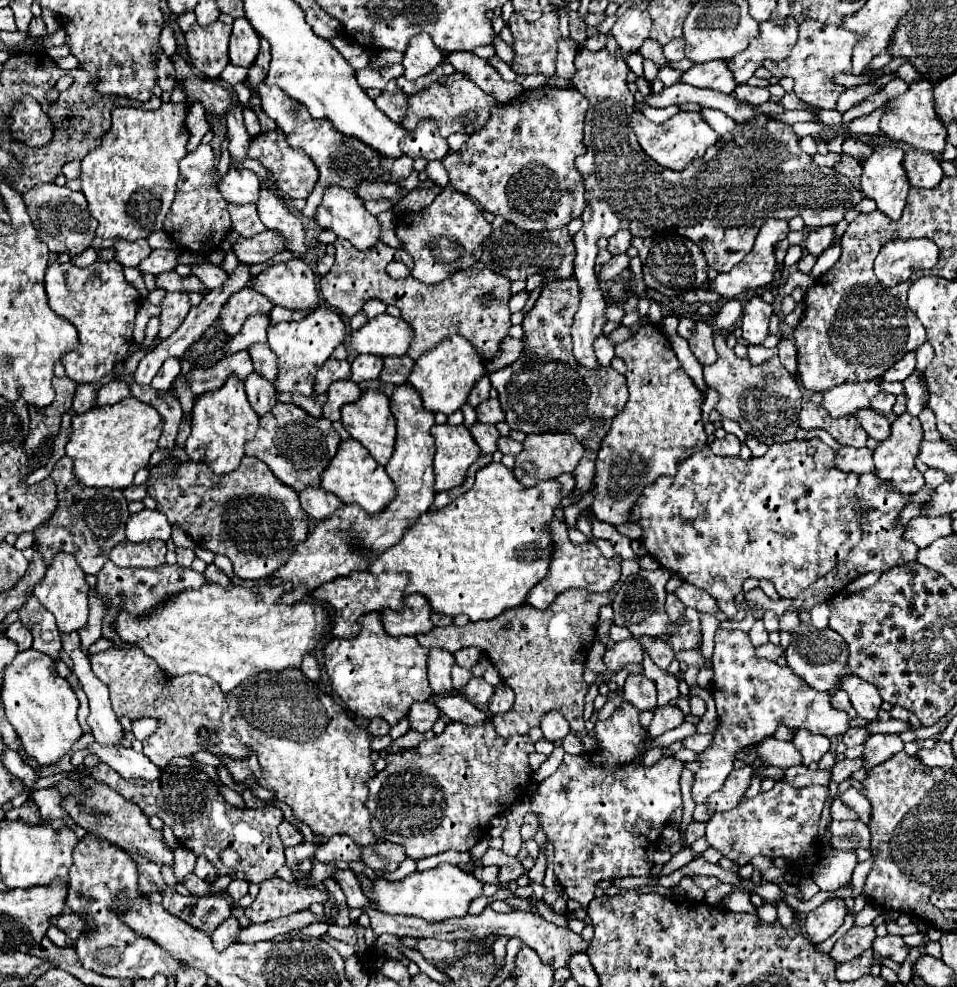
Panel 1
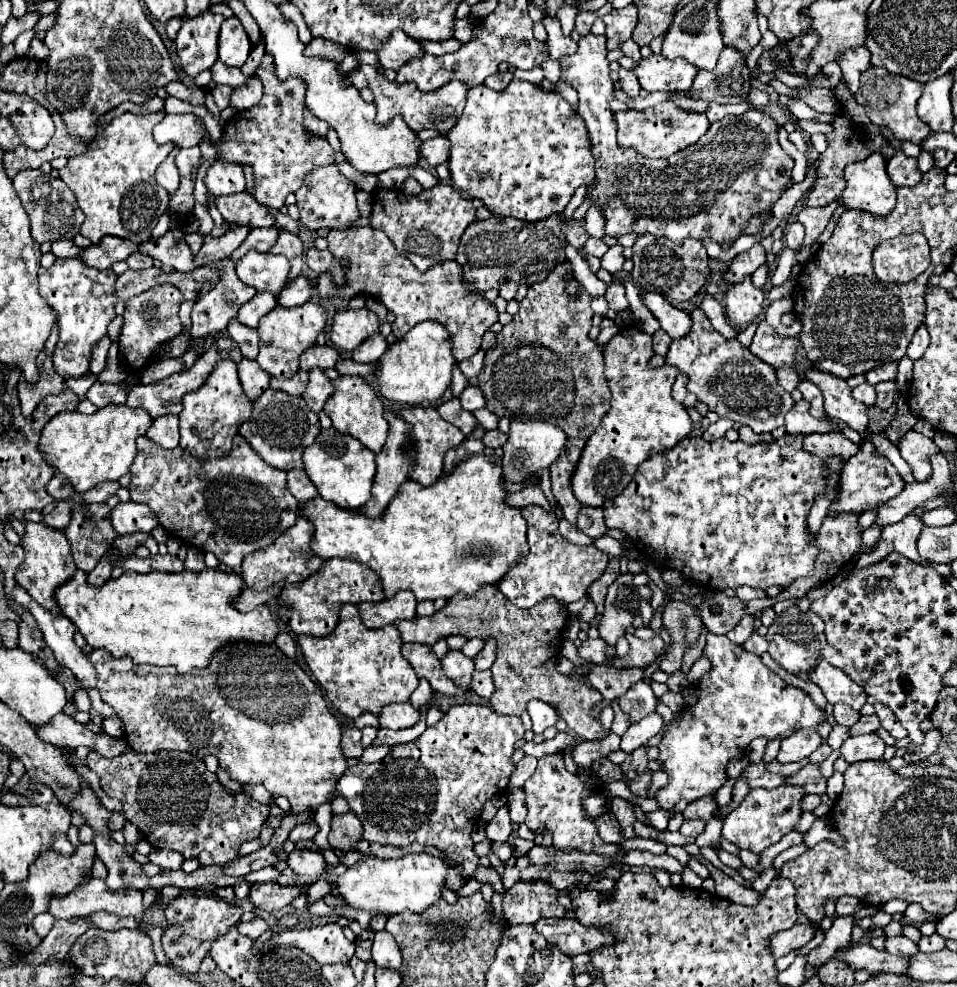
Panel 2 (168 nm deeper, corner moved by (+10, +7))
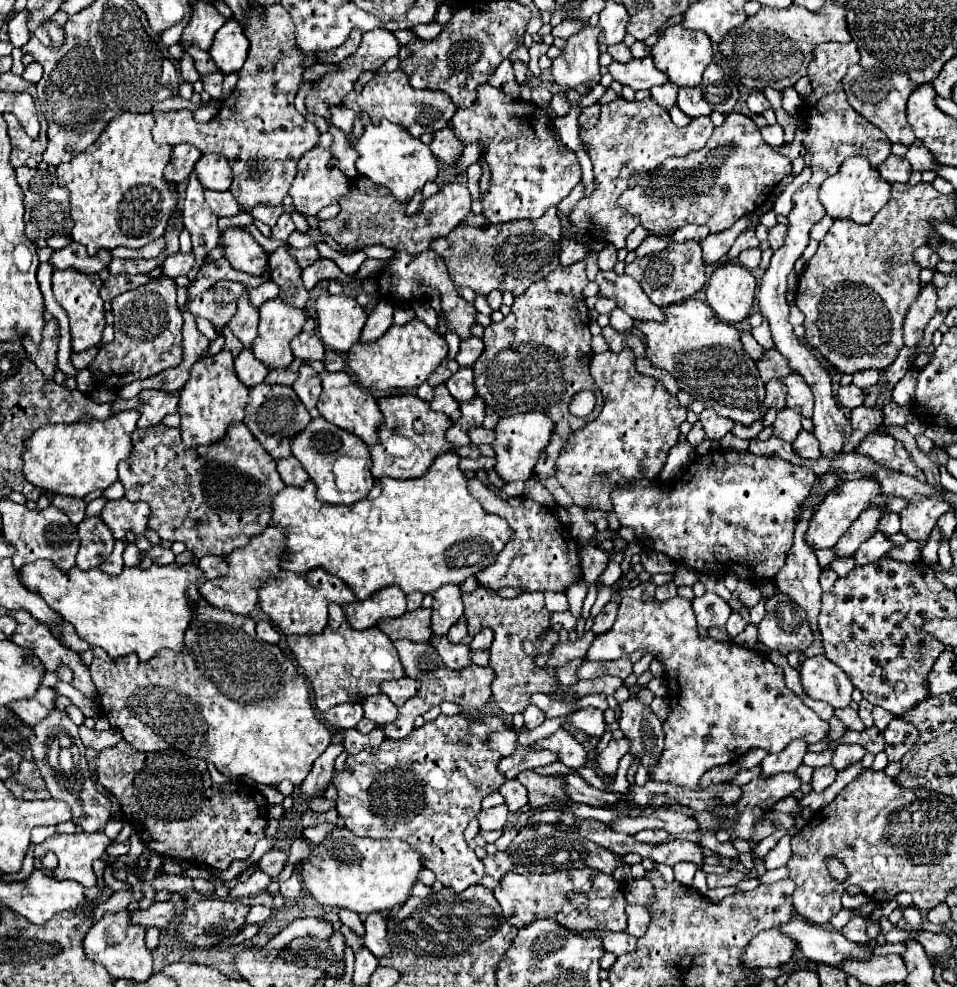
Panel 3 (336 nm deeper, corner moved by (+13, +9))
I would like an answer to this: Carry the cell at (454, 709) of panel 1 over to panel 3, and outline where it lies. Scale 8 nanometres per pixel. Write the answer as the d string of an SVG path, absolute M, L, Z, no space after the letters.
M403 676L399 680L391 680L391 682L381 682L381 692L387 694L391 698L391 702L395 706L403 706L411 696L417 694L419 690L419 682L413 682L411 678Z

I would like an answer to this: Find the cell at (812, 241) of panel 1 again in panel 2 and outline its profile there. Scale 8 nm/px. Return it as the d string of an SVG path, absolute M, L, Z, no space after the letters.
M792 222L792 224L786 226L784 240L786 240L786 246L788 246L788 248L798 248L798 246L802 246L804 236L806 236L806 232L804 232L804 226L802 226L800 222Z

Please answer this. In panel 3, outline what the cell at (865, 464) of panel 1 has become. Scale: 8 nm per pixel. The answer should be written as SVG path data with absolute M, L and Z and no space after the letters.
M801 430L801 432L799 432L797 440L793 442L793 450L795 450L795 454L799 454L801 458L811 458L811 460L821 458L819 442L817 442L817 438L815 438L811 432L807 432L807 430Z

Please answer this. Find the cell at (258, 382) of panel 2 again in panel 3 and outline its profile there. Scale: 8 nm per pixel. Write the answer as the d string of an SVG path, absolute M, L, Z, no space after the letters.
M243 348L243 352L235 358L235 372L237 378L247 386L257 386L265 380L265 376L269 374L269 370L253 356L253 352L249 348Z

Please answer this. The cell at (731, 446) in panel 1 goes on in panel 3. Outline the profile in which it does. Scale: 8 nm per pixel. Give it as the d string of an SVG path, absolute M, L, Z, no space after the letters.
M705 408L701 414L699 414L699 422L703 424L705 428L705 434L707 434L707 440L721 440L725 434L731 432L733 428L733 420L729 418L723 418L723 416L717 416L713 410Z

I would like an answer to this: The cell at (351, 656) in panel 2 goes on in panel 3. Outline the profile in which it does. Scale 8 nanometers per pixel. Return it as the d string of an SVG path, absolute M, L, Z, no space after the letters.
M339 604L329 606L329 622L325 632L317 636L287 636L287 644L297 664L303 668L303 674L313 690L315 706L321 712L345 702L363 702L367 696L379 694L381 682L405 676L389 636L385 636L377 626L363 632L353 630Z

